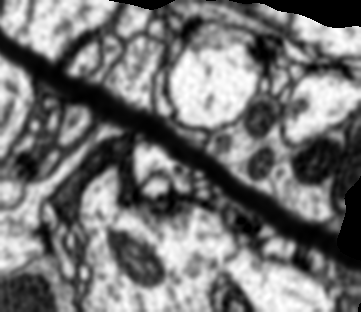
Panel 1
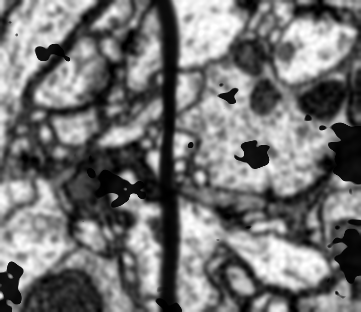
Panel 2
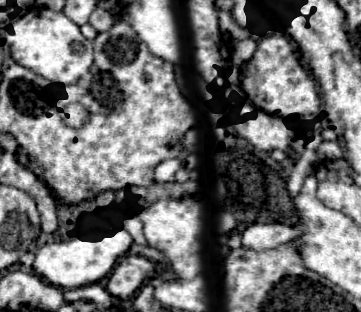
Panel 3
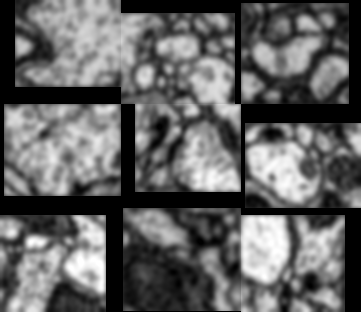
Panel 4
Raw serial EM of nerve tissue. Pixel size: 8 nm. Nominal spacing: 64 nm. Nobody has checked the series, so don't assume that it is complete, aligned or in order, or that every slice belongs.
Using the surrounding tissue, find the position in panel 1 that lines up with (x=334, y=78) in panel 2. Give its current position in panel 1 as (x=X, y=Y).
(x=338, y=134)

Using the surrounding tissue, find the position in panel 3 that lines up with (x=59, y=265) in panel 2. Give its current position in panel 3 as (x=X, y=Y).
(x=309, y=269)

